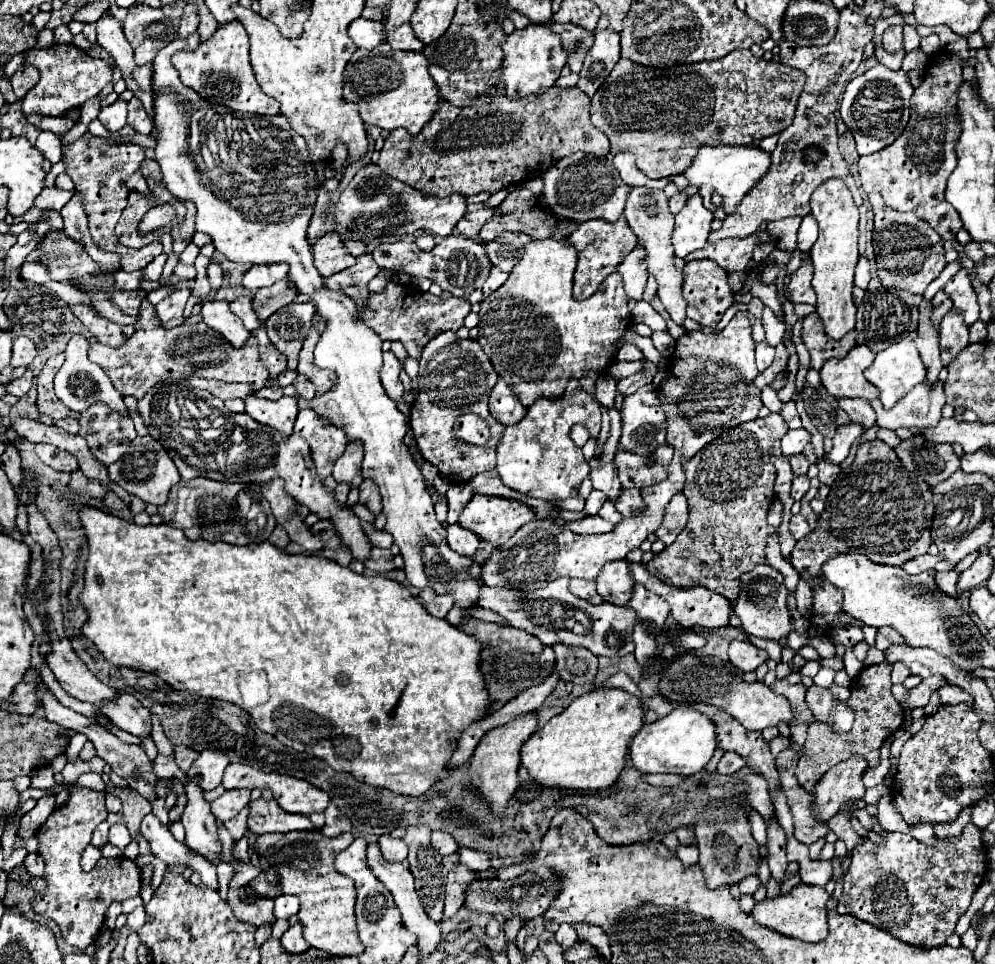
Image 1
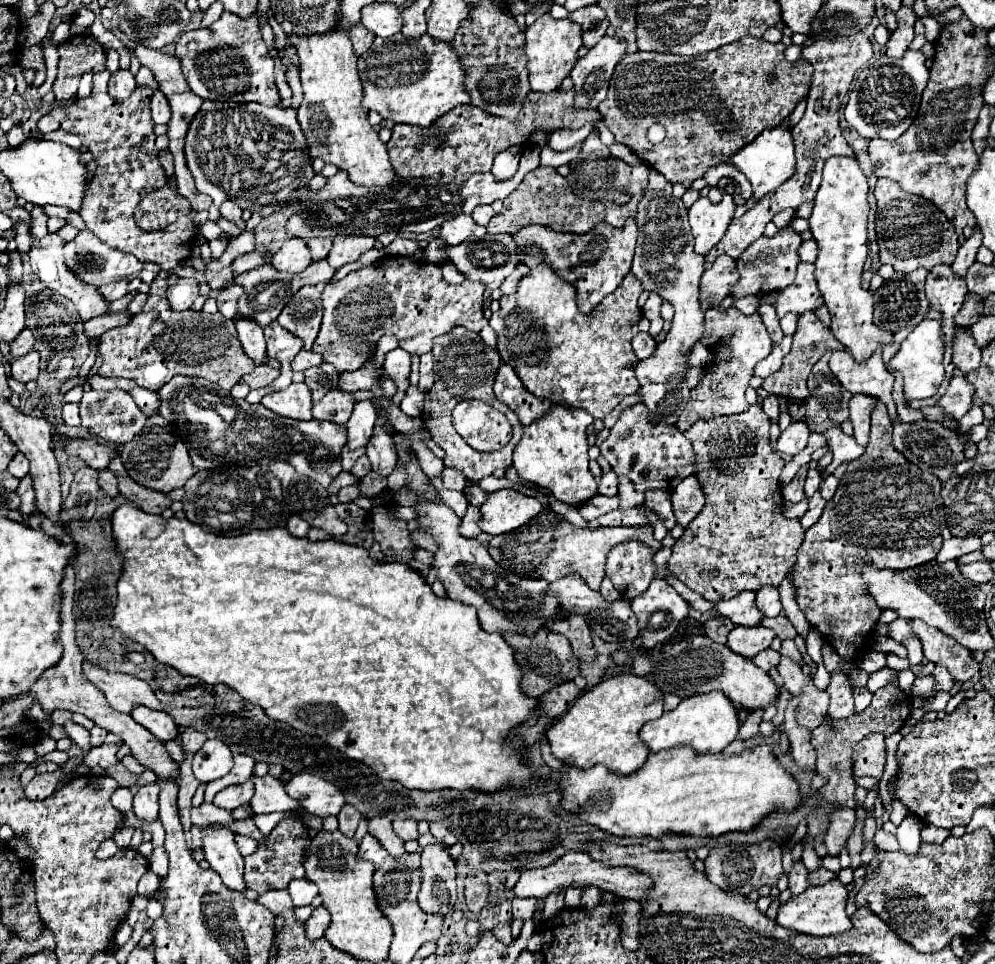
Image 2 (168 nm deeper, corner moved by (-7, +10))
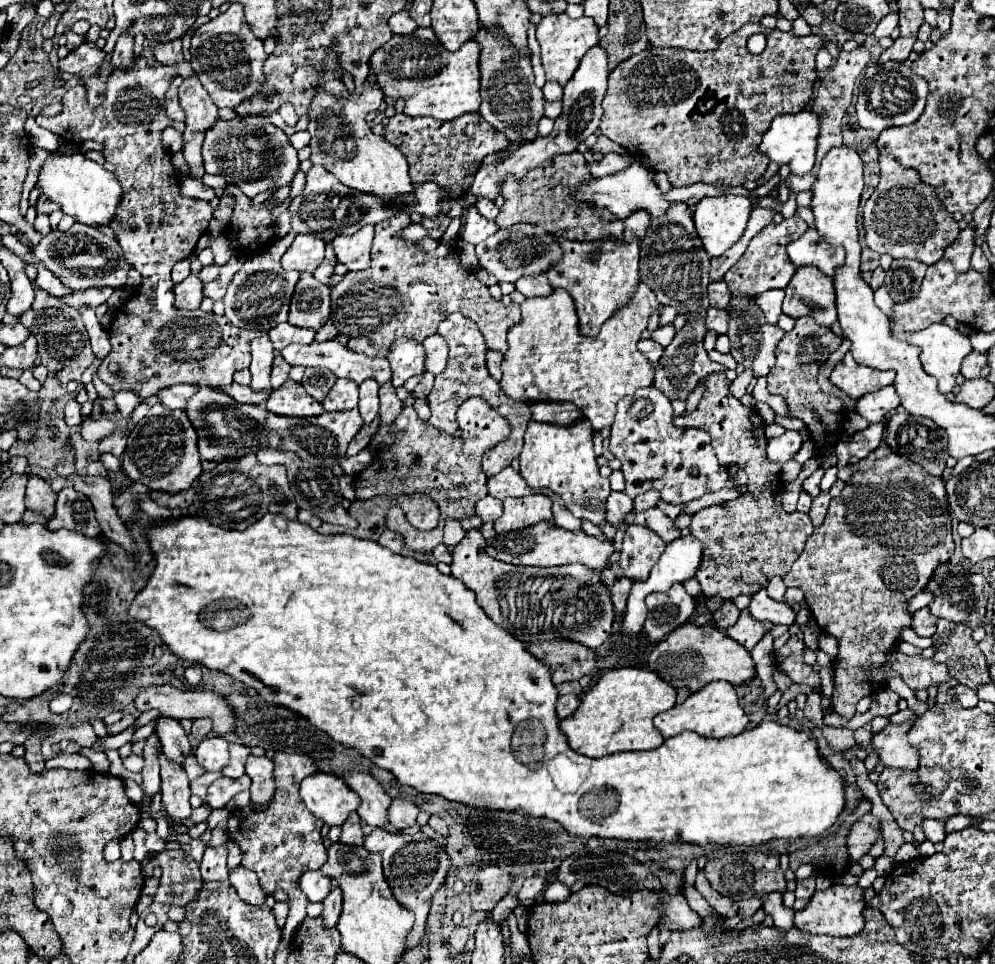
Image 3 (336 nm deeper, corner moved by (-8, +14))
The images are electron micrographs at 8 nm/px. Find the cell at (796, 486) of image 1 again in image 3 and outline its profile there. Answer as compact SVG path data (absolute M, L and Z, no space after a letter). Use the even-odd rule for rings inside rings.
M818 468L810 478L804 480L804 492L810 494L812 498L816 498L820 494L820 480L824 476L824 468Z

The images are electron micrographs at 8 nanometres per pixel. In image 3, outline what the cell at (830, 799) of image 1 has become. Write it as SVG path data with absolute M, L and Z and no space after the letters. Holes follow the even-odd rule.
M916 718L904 724L890 724L890 734L880 732L872 738L872 748L878 750L880 762L890 768L906 768L916 770L918 766L918 750L908 742L906 734L912 728Z

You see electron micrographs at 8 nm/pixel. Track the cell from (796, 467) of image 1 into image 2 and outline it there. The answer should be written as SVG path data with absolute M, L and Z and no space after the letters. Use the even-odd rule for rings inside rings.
M809 464L801 466L799 472L797 472L797 476L793 478L793 482L791 482L789 486L783 488L783 498L787 498L791 504L803 500L803 496L805 496L805 492L803 492L803 482L805 482L805 474L807 474L807 470L809 470Z

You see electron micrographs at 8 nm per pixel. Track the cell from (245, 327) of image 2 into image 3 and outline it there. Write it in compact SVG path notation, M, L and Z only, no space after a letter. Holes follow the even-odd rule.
M262 334L260 338L252 340L252 382L250 388L254 392L270 392L270 370L272 370L272 360L274 360L274 346L268 338L268 334Z

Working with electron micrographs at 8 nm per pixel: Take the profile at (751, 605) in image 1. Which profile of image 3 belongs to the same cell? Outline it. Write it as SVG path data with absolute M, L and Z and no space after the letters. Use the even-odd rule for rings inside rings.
M772 578L770 580L770 584L768 584L768 596L770 598L774 598L774 600L782 600L784 598L784 592L786 592L786 584L782 582L782 578Z

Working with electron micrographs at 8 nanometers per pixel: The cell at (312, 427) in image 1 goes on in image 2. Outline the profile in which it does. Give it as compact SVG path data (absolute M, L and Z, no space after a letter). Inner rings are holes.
M329 390L319 402L313 402L313 418L315 420L329 420L333 424L345 426L351 412L353 412L351 396L343 390Z

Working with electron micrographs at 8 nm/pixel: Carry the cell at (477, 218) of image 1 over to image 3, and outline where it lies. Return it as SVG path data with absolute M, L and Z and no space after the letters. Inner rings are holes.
M480 198L480 200L476 202L476 208L478 208L478 212L480 212L482 216L488 216L488 218L496 218L496 216L498 216L498 206L496 206L494 200L490 200L490 198Z

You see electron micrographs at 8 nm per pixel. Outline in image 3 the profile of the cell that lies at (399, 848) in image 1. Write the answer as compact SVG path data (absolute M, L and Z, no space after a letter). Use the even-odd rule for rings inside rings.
M392 800L390 808L388 808L388 822L394 828L406 828L406 826L414 826L416 824L416 816L418 816L418 806L410 800Z

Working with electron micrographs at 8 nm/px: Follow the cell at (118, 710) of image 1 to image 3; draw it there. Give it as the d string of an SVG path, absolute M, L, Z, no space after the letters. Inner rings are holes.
M158 718L156 734L160 734L164 756L174 764L184 766L184 760L186 760L186 756L192 754L192 748L190 748L188 736L186 736L184 728L180 726L180 722L174 718Z

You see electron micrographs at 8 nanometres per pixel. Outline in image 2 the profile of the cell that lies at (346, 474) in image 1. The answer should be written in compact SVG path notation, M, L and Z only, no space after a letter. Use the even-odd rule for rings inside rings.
M359 402L355 404L355 410L347 422L347 444L345 448L357 450L367 446L373 426L375 426L375 410L371 410L371 402Z

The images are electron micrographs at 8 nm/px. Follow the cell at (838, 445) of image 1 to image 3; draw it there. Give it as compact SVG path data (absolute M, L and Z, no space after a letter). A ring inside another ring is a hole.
M894 386L880 388L878 392L866 394L864 398L860 398L860 402L856 402L858 414L862 418L866 418L870 424L884 420L898 406L900 406L900 398L898 398Z

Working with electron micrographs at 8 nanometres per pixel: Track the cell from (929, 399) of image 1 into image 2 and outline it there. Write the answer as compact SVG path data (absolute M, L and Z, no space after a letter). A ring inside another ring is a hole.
M953 376L949 380L945 394L937 400L937 406L943 408L943 412L949 414L951 418L961 420L973 404L973 398L971 398L973 392L975 392L973 386L969 382L965 382L963 376Z

